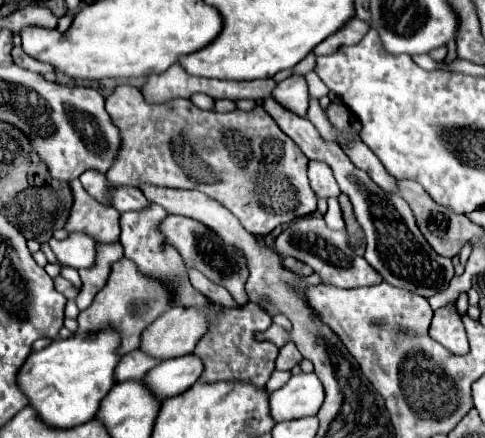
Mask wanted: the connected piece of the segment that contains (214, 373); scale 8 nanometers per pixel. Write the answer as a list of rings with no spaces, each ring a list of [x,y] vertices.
[[[248,302],[242,308],[224,308],[224,314],[216,316],[210,324],[208,334],[198,342],[194,354],[204,362],[204,374],[200,382],[220,382],[220,380],[246,380],[264,388],[274,372],[274,362],[278,348],[264,340],[256,340],[256,332],[264,332],[272,324],[272,318],[256,304]]]

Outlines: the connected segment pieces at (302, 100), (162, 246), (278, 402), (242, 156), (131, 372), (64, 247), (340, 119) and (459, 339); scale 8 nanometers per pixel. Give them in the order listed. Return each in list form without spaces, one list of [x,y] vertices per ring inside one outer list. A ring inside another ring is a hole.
[[[288,76],[272,90],[272,98],[276,98],[276,102],[280,102],[286,110],[292,110],[298,116],[306,116],[308,86],[302,76]]]
[[[150,204],[144,210],[124,212],[120,216],[120,226],[122,226],[120,244],[124,248],[124,256],[132,258],[132,262],[136,262],[136,266],[140,268],[142,274],[162,280],[170,288],[170,292],[176,296],[174,304],[180,304],[180,306],[186,306],[186,308],[200,308],[204,312],[204,308],[210,306],[210,300],[206,296],[202,296],[196,288],[192,288],[192,284],[186,276],[184,260],[180,258],[178,250],[174,250],[174,246],[168,246],[168,242],[164,242],[164,234],[160,234],[160,230],[158,230],[160,222],[166,216],[168,216],[168,212],[162,206],[156,206],[156,204]]]
[[[314,372],[294,374],[286,386],[270,394],[270,414],[276,422],[314,416],[324,402],[322,382]]]
[[[122,84],[108,96],[106,110],[120,130],[120,150],[116,154],[116,162],[106,172],[106,178],[114,186],[138,186],[140,182],[146,182],[154,186],[200,190],[224,204],[248,232],[262,236],[280,224],[316,212],[316,196],[312,194],[306,176],[308,158],[296,150],[296,144],[276,126],[276,122],[272,122],[272,118],[268,118],[262,106],[256,106],[250,112],[234,110],[216,114],[210,110],[198,110],[190,100],[184,98],[164,104],[148,104],[138,88]]]
[[[134,350],[126,356],[122,356],[118,368],[116,368],[116,380],[124,382],[124,380],[136,380],[136,378],[144,378],[160,360],[156,358],[148,358],[148,354],[144,354],[142,350]]]
[[[72,232],[66,240],[50,238],[50,248],[66,268],[90,268],[96,264],[96,240],[88,234]]]
[[[330,102],[330,106],[324,110],[330,124],[338,130],[338,132],[346,132],[350,128],[350,116],[348,116],[348,110],[336,102]]]
[[[448,304],[434,312],[430,336],[440,342],[444,348],[448,348],[452,354],[468,354],[468,340],[466,330],[460,320],[460,316],[454,310],[454,304]]]

